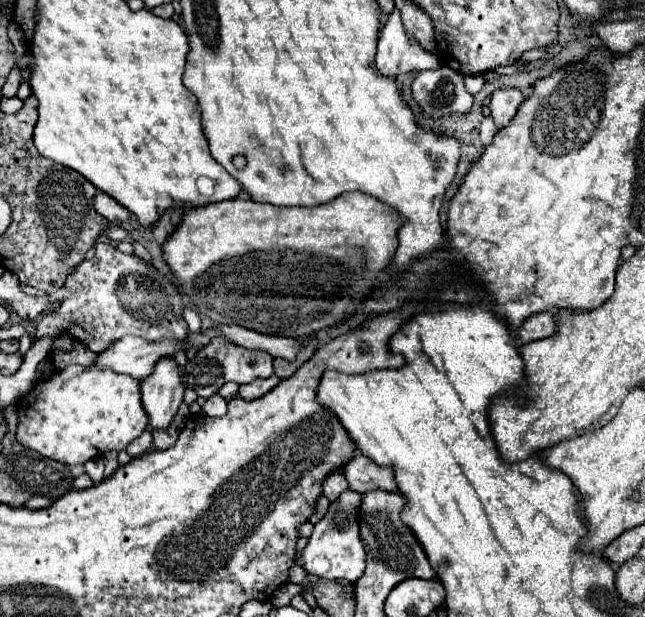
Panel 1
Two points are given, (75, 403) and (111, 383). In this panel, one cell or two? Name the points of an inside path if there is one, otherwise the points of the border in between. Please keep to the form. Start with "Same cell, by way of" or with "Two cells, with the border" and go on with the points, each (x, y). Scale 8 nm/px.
Same cell, by way of (93, 391)

